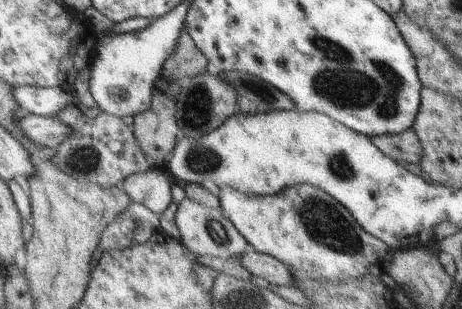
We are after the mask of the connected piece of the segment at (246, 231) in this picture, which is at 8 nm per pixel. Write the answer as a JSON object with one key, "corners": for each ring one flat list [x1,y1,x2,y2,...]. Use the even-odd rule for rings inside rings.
{"corners":[[294,185,290,189,282,189,282,193,264,195,264,197,241,193,232,187,223,187,220,188,218,199,226,217,245,235,253,250,268,254,291,267,305,270,312,278,346,281,370,273,381,276,389,272,394,251,384,241,367,233,340,202,314,185]]}

